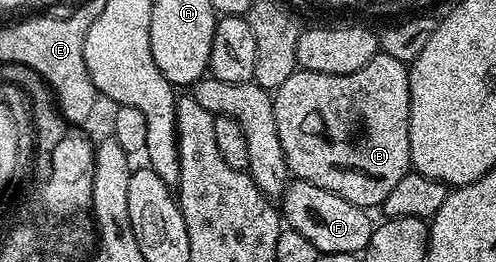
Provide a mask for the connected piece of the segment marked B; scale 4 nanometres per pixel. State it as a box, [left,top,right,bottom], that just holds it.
[273,53,411,209]

